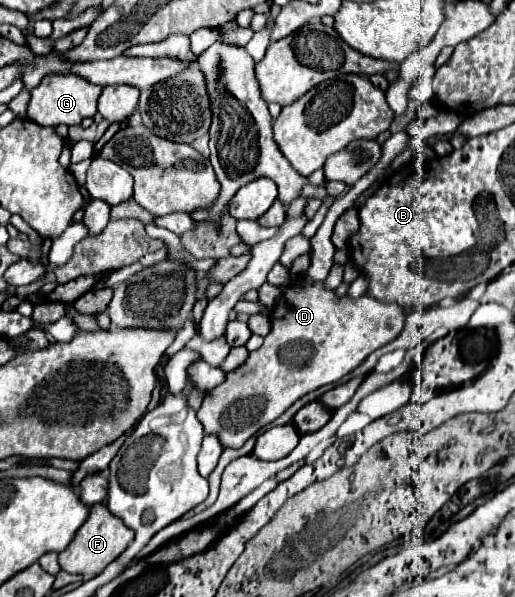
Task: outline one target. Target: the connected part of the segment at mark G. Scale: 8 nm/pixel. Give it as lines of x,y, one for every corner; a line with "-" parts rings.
48,74
42,82
32,90
32,98
28,104
28,118
40,126
79,125
84,118
93,117
97,113
97,101
103,87
88,82
76,74

